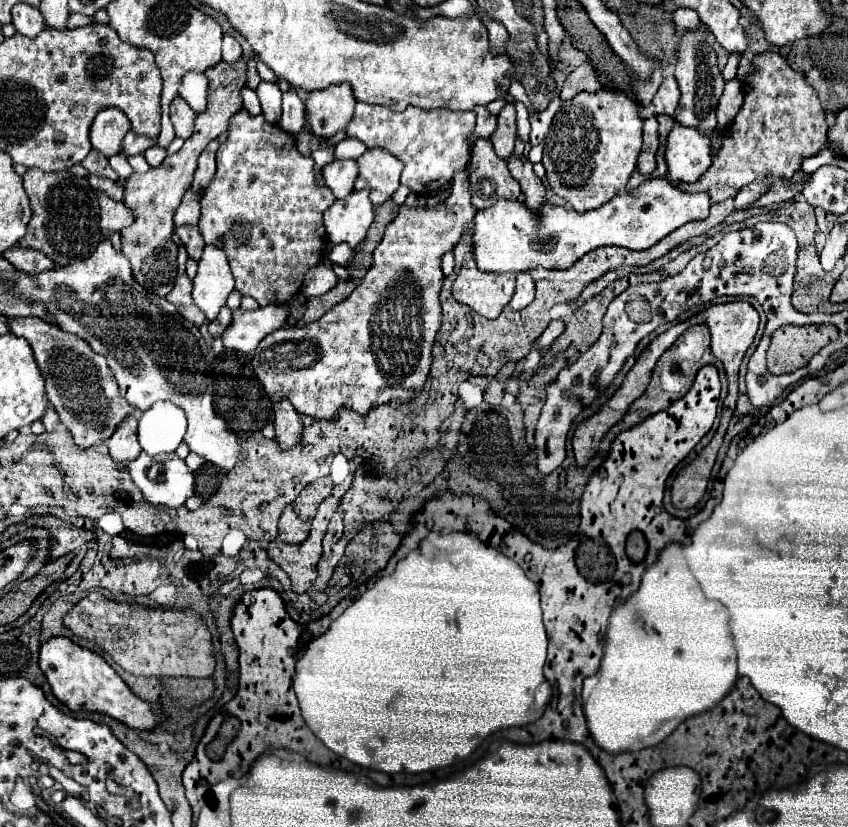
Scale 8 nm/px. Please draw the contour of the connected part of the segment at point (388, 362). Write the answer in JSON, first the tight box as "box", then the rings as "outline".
{"box":[253,172,477,418],"outline":[[[457,172],[452,180],[453,194],[447,202],[433,208],[401,206],[397,218],[389,222],[383,240],[373,252],[373,264],[363,282],[349,298],[335,304],[323,318],[313,324],[279,328],[265,336],[253,354],[253,370],[271,400],[289,398],[295,410],[311,418],[333,418],[339,406],[347,406],[359,414],[367,414],[371,406],[407,400],[423,388],[431,366],[431,346],[441,322],[439,290],[443,286],[441,258],[453,250],[467,228],[473,226],[477,208],[471,204],[467,188],[467,172]]]}

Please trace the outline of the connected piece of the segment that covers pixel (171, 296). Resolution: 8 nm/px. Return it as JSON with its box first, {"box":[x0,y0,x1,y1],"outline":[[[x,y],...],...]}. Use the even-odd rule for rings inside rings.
{"box":[167,246,207,326],"outline":[[[179,246],[179,270],[177,270],[177,280],[173,290],[167,294],[167,300],[181,312],[183,318],[187,318],[189,322],[193,322],[195,326],[201,326],[203,322],[207,322],[205,314],[193,304],[191,298],[191,280],[185,272],[185,262],[187,262],[187,250],[183,246]]]}

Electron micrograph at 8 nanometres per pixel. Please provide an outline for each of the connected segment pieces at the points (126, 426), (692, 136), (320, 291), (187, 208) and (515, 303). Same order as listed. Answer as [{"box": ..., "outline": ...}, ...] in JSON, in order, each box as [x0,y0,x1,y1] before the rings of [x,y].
[{"box":[107,414,141,462],"outline":[[[135,414],[127,416],[121,422],[121,426],[117,426],[113,436],[107,440],[109,454],[113,460],[129,462],[131,458],[137,458],[137,454],[141,454],[141,446],[137,440],[137,424],[139,424],[139,418]]]},{"box":[667,124,711,182],"outline":[[[677,124],[667,138],[667,178],[673,182],[697,182],[711,166],[711,138],[697,128]]]},{"box":[301,260,337,298],"outline":[[[323,260],[321,264],[307,270],[301,292],[307,298],[315,298],[315,296],[323,296],[325,292],[329,292],[335,284],[337,284],[337,276],[335,276],[333,268],[327,260]]]},{"box":[175,192,199,226],"outline":[[[189,192],[185,194],[181,206],[177,208],[177,214],[175,214],[175,224],[191,224],[191,226],[197,226],[199,224],[199,204],[193,202],[193,198],[189,198]]]},{"box":[509,272,535,310],"outline":[[[529,272],[517,274],[517,288],[515,288],[515,294],[513,294],[511,302],[509,302],[509,308],[521,310],[527,304],[531,304],[533,298],[535,298],[535,282],[533,282],[531,274]]]}]

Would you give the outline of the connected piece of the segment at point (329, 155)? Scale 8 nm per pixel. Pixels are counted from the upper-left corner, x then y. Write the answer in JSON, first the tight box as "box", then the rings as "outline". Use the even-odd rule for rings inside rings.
{"box":[311,138,335,170],"outline":[[[313,138],[311,148],[313,148],[313,160],[317,170],[321,170],[321,168],[323,168],[323,164],[329,164],[335,160],[335,145],[331,146],[331,148],[327,148],[327,150],[321,150],[321,148],[319,148],[319,138]]]}

